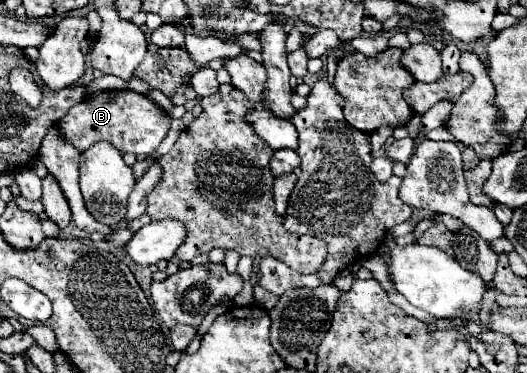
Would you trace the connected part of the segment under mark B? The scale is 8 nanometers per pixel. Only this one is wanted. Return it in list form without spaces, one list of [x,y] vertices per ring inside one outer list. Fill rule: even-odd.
[[[106,90],[100,94],[92,94],[70,108],[66,118],[60,120],[60,130],[80,152],[88,150],[98,140],[106,140],[120,152],[134,152],[136,156],[152,154],[166,138],[168,128],[170,116],[144,94],[132,90]]]

